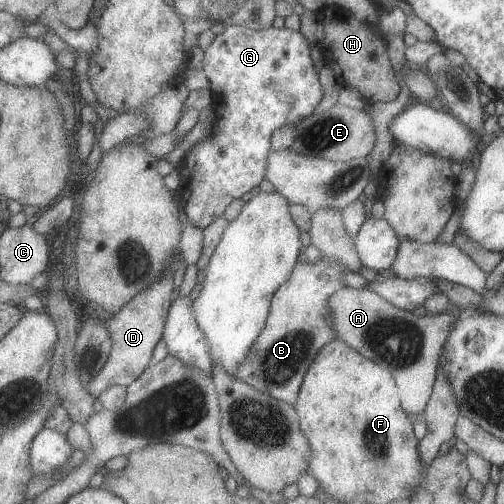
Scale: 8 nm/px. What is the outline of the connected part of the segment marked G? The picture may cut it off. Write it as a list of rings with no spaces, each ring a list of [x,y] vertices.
[[[244,25],[227,26],[222,34],[216,35],[207,46],[203,60],[203,69],[211,82],[212,104],[216,113],[216,122],[209,137],[201,144],[195,144],[182,160],[178,170],[180,188],[178,194],[182,199],[182,213],[198,228],[204,230],[215,219],[225,213],[230,201],[241,199],[243,194],[256,188],[265,175],[267,156],[271,151],[272,133],[281,126],[298,124],[302,119],[312,115],[323,95],[323,88],[318,79],[310,57],[309,42],[300,31],[286,27],[268,27],[260,31]]]

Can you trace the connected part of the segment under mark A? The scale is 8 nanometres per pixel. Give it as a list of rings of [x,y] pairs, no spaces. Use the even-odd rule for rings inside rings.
[[[344,287],[328,297],[327,305],[336,338],[342,339],[394,377],[402,408],[408,414],[425,412],[433,393],[444,343],[460,318],[454,313],[418,317],[364,287]]]

